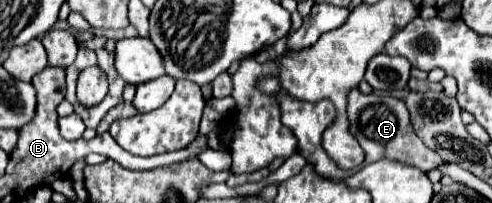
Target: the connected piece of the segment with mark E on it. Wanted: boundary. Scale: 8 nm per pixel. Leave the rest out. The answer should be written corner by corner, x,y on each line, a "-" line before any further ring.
352,89
348,93
346,113
348,113
348,121
350,121
350,131
366,153
364,165
380,161
380,159
394,159
394,161
414,165
414,167
422,169
424,173
428,173
446,163
444,159
440,159
440,155
436,155
436,151
428,149
418,139
418,135
414,133
414,127
410,123
408,109
400,99
396,99
392,95
376,95
376,93
364,95
364,93
360,93
360,89

